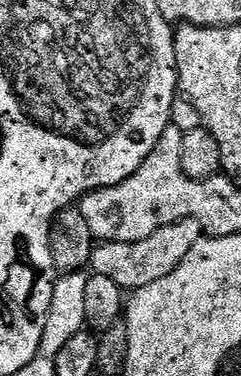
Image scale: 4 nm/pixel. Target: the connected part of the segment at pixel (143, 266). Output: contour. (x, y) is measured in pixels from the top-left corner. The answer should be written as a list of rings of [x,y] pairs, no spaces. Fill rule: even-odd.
[[[182,219],[173,225],[165,225],[161,229],[157,229],[157,233],[149,233],[149,237],[145,237],[141,241],[100,242],[91,253],[89,267],[94,274],[109,277],[124,292],[130,293],[145,285],[153,285],[153,281],[161,281],[161,277],[169,277],[169,273],[173,273],[173,269],[177,269],[177,265],[181,265],[181,261],[185,261],[185,253],[189,253],[189,249],[193,249],[193,245],[197,245],[197,241],[204,238],[204,235],[202,225],[195,219]]]

